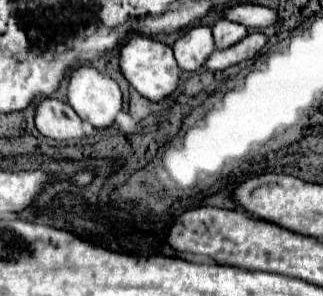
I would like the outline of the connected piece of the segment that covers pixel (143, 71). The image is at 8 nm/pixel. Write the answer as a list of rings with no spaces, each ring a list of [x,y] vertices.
[[[134,34],[120,50],[120,70],[124,74],[124,78],[148,100],[152,102],[162,102],[164,98],[168,98],[176,88],[178,88],[178,80],[180,80],[180,68],[174,60],[172,48],[152,40],[148,36],[140,36]]]

